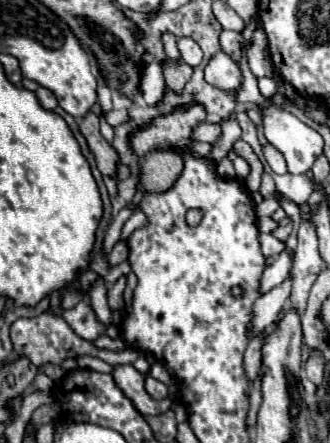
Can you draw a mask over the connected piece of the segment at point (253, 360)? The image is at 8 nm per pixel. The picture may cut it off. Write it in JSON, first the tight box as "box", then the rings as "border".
{"box":[243,332,263,384],"border":[[[263,332],[259,336],[255,336],[255,340],[251,340],[247,350],[245,350],[243,368],[245,368],[249,384],[253,384],[255,378],[259,376],[259,368],[261,368],[261,344],[263,344]]]}

